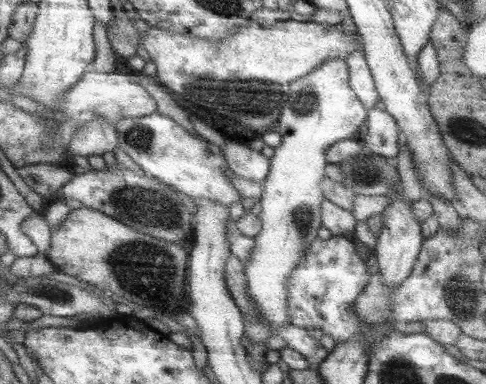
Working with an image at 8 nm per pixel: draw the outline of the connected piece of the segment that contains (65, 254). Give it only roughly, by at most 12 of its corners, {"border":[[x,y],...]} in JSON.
{"border":[[71,209],[57,271],[157,313],[188,312],[179,243]]}

